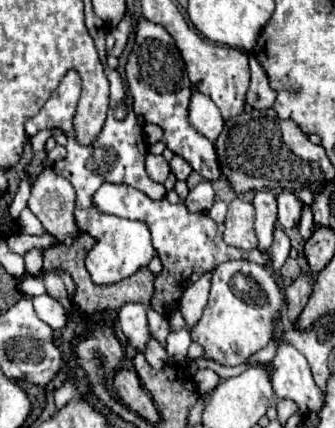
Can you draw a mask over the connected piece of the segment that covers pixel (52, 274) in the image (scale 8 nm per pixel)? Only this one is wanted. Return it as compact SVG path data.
M50 270L50 272L42 272L42 280L44 280L44 286L46 286L46 294L60 300L64 296L68 296L66 292L66 286L62 282L62 276L56 272L56 270Z

